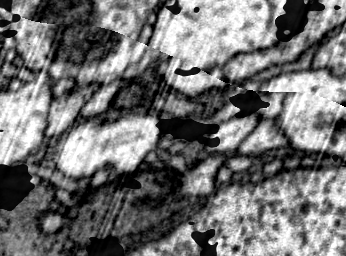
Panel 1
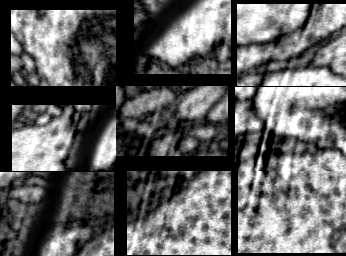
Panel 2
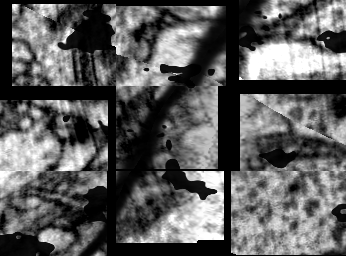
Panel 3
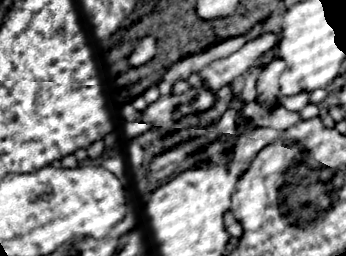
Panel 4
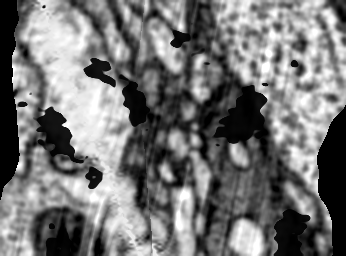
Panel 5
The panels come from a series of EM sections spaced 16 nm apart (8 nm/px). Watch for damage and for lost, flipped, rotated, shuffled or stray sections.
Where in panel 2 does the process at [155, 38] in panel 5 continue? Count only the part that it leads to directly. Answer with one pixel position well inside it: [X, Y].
[198, 102]

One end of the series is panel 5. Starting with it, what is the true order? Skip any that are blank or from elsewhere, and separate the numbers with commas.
5, 4, 3, 2, 1

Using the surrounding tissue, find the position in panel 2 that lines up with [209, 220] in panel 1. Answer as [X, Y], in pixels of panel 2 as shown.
[189, 202]

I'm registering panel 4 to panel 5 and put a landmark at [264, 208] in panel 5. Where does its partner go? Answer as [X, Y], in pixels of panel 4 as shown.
[180, 0]

